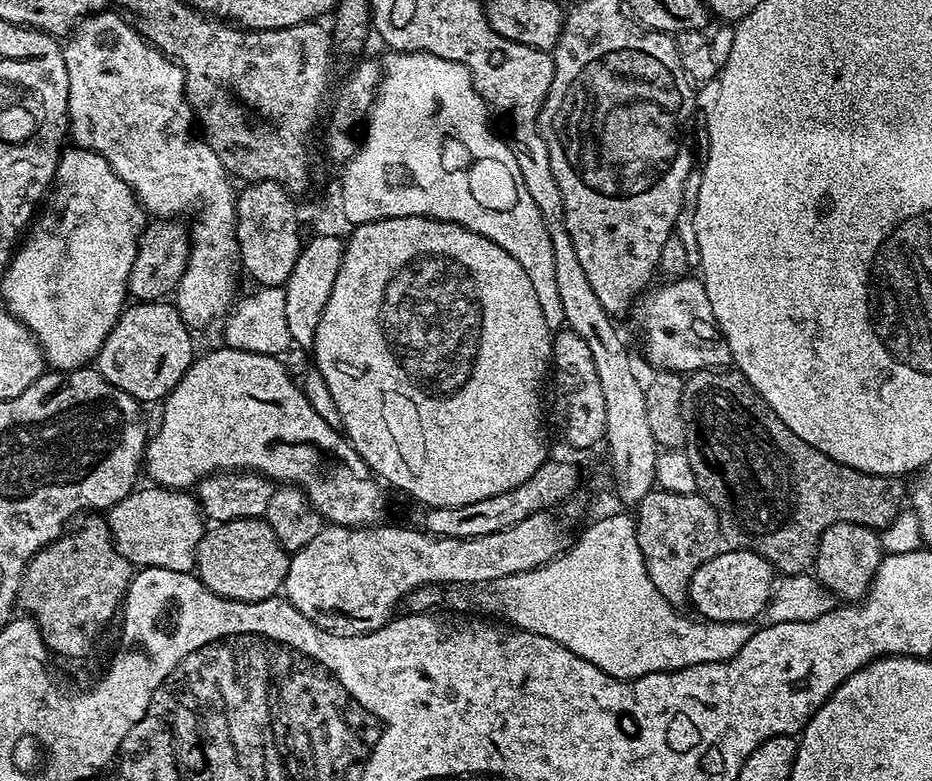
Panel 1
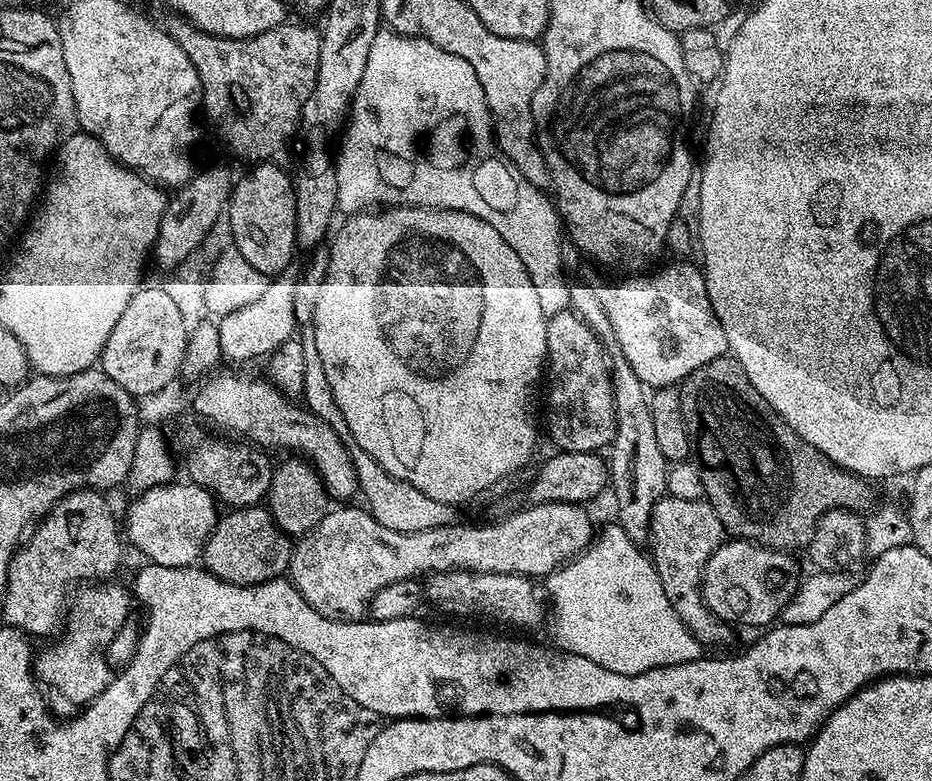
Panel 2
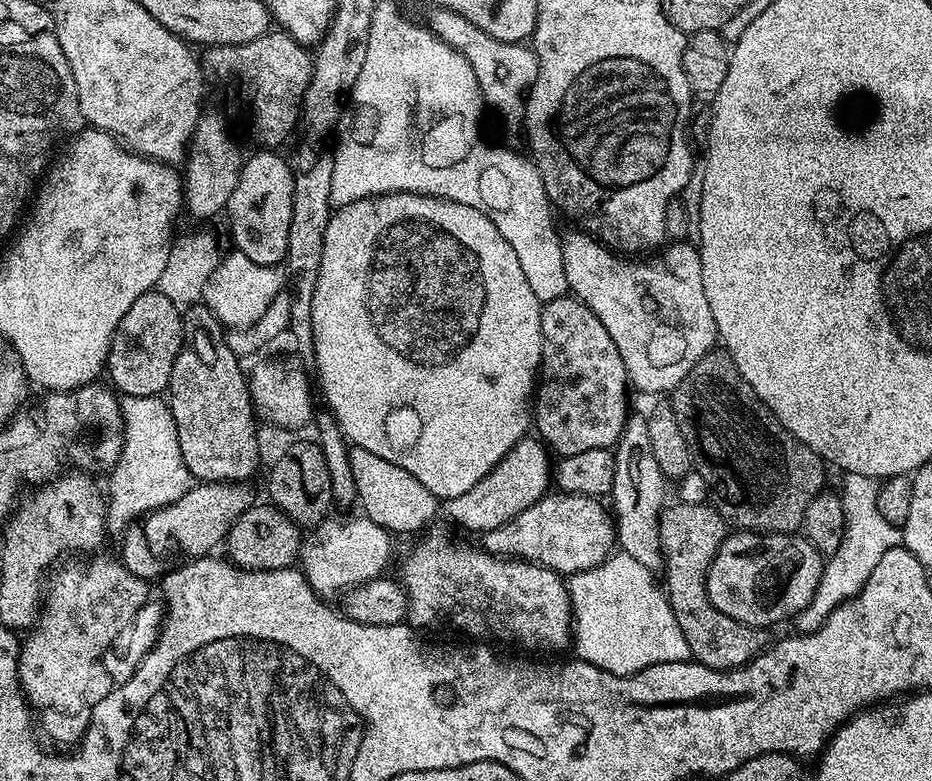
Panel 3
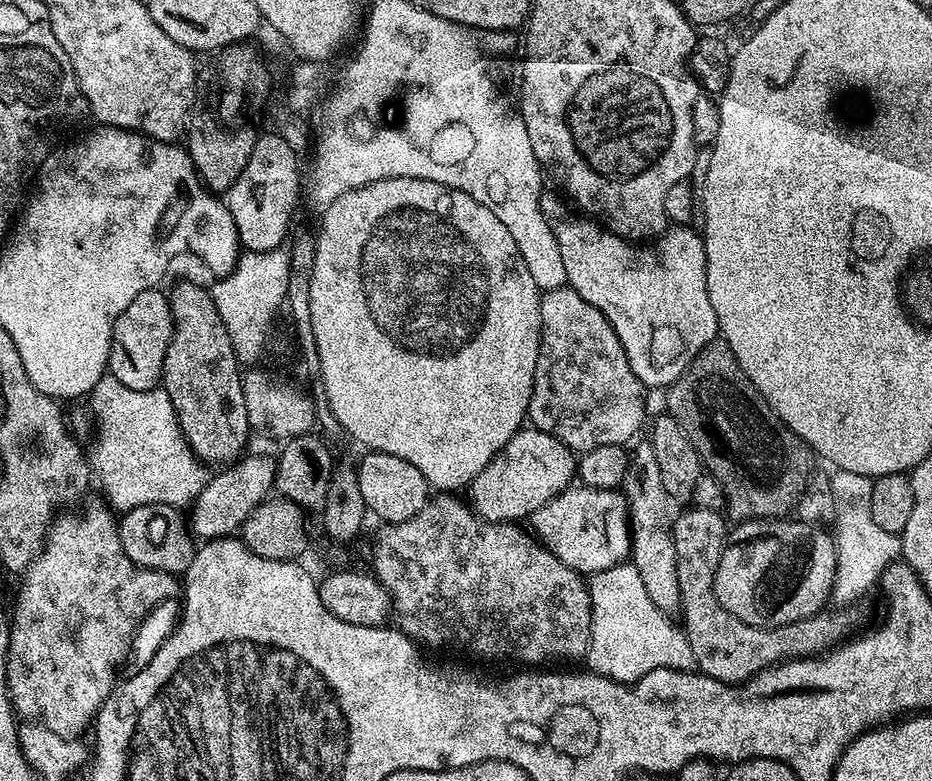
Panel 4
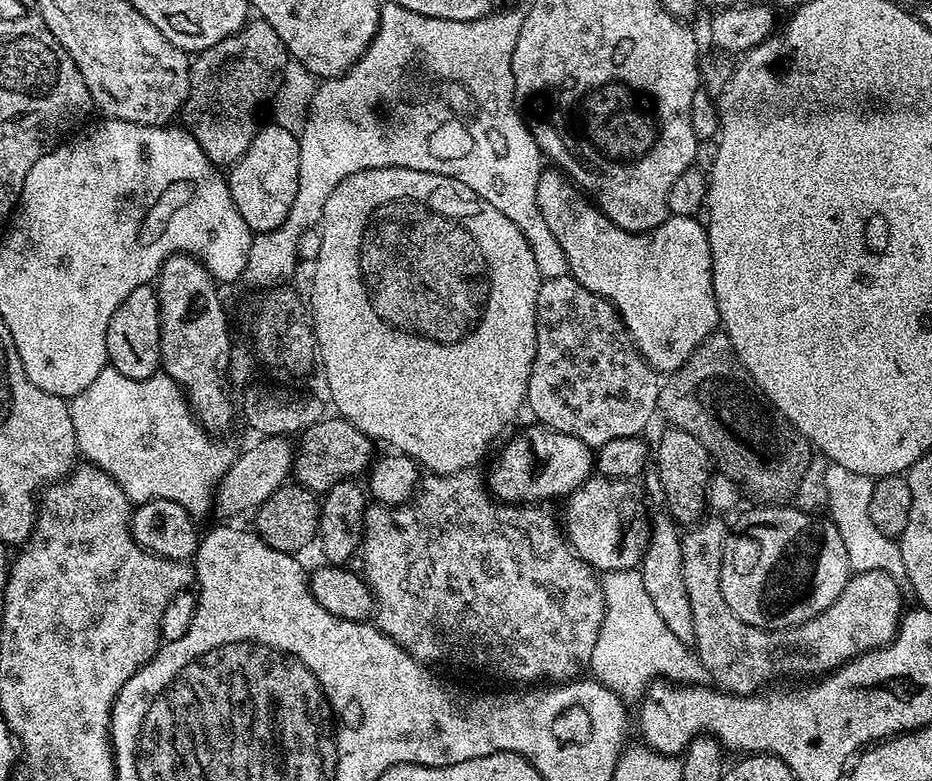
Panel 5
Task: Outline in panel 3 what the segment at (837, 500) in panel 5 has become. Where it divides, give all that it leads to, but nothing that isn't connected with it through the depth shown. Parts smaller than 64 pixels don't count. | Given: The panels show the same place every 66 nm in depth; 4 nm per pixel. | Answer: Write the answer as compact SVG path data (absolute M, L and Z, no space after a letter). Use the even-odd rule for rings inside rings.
M847 473L843 477L844 489L839 489L838 495L844 511L844 537L834 555L827 557L824 573L820 579L814 598L794 617L795 631L803 634L816 632L834 614L838 606L842 606L850 598L854 598L866 586L870 574L874 574L874 566L882 559L886 550L901 547L902 532L895 523L887 521L878 508L878 496L881 485L875 476Z

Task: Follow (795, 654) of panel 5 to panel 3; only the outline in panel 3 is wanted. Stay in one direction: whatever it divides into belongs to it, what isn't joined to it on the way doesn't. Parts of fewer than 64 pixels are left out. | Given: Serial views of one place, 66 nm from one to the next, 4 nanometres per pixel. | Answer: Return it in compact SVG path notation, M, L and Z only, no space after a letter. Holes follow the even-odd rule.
M669 503L660 513L660 541L664 551L662 587L682 626L686 646L691 659L720 672L729 668L741 668L749 660L764 651L770 643L769 633L763 628L751 628L718 610L710 602L706 590L706 578L710 566L726 535L724 519L711 503L681 504Z

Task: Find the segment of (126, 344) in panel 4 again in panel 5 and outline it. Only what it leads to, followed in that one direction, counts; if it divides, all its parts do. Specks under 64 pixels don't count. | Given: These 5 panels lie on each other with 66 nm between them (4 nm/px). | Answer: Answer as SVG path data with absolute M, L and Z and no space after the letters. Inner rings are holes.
M143 284L138 286L138 290L130 290L126 302L114 310L110 326L106 326L106 350L108 364L118 370L118 374L126 374L126 378L145 380L161 371L160 307L152 284Z

